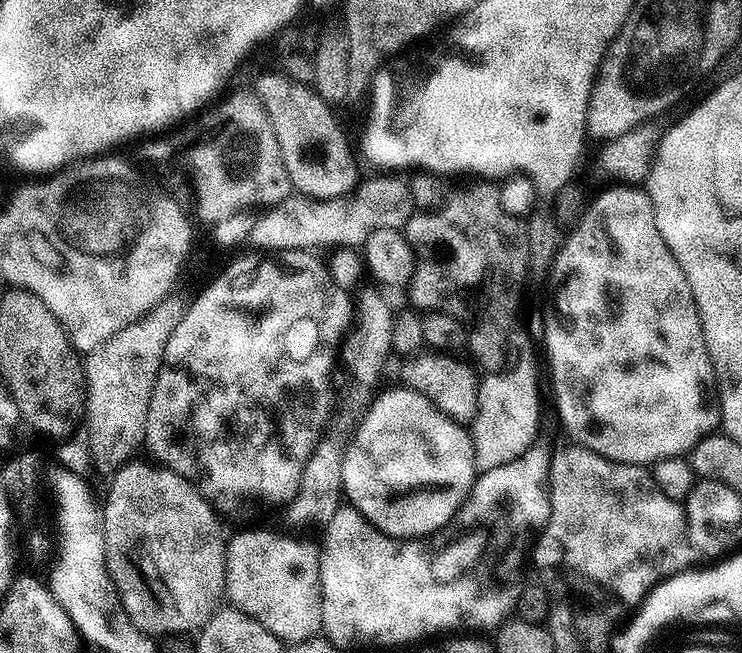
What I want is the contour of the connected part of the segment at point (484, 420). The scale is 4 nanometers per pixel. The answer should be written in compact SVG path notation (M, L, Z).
M513 330L508 339L513 349L524 348L520 352L520 357L517 360L515 357L503 372L485 375L478 384L478 414L472 420L470 431L476 466L480 472L489 472L498 466L506 466L508 462L514 462L519 456L526 454L528 448L531 448L538 440L536 431L540 428L540 388L536 385L536 360L528 349L532 344L531 338L520 331Z

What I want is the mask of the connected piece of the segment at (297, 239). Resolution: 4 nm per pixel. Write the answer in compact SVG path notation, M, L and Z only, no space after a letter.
M376 174L373 180L361 179L356 187L346 196L330 198L329 200L313 200L310 196L293 194L287 196L281 204L273 204L263 214L256 216L254 230L250 241L253 249L265 252L285 252L286 250L320 250L316 248L359 249L374 234L374 230L403 229L407 220L414 215L414 205L410 198L410 190L403 179L395 180L392 174Z

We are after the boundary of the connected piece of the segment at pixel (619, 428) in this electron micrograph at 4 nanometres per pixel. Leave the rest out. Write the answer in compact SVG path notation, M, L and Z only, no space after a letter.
M614 186L596 197L591 197L584 215L574 225L562 243L556 255L550 261L552 267L552 305L544 316L544 348L548 351L548 368L552 371L552 396L556 399L556 410L560 414L560 424L568 431L569 441L579 447L589 448L614 462L623 464L643 464L651 466L662 458L683 456L691 453L695 444L704 436L713 435L721 427L719 403L712 404L708 399L714 396L714 377L710 354L702 334L702 322L694 294L690 294L690 282L682 274L682 266L670 254L658 226L654 222L654 210L647 191L640 186Z

